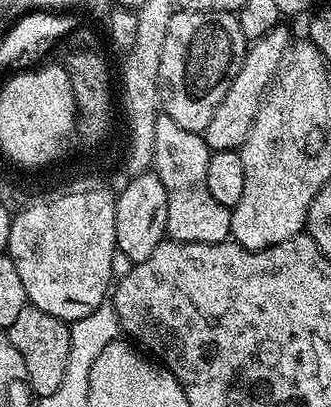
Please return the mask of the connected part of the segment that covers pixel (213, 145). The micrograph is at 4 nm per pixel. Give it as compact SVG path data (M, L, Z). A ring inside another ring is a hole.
M284 24L275 26L270 32L266 32L266 36L262 36L247 47L247 50L249 49L248 55L245 58L243 55L242 61L237 65L230 92L226 92L224 100L218 104L214 112L213 122L206 124L206 128L202 132L204 143L207 144L209 150L213 152L218 150L239 151L240 147L244 145L246 136L252 127L252 121L255 120L256 114L260 110L261 101L275 83L286 61L286 55L290 49L286 26ZM227 116L237 118L236 126L232 127L231 130L222 131L220 135L216 134L218 128L216 122L226 119Z

